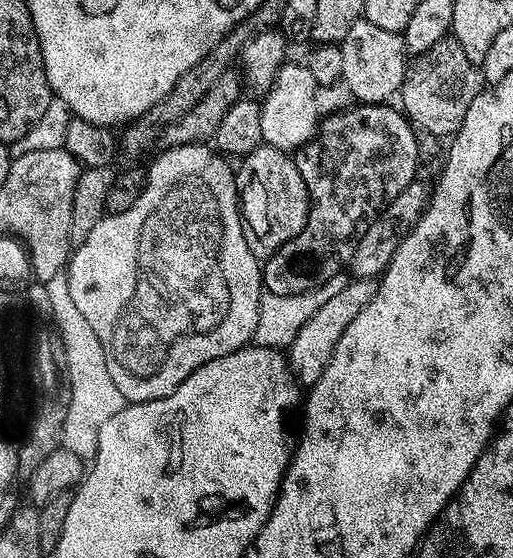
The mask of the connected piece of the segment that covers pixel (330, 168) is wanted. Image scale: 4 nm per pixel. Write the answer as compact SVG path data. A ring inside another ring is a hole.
M359 103L352 105L345 111L338 111L336 115L328 115L320 122L319 130L315 132L315 136L294 152L293 158L297 169L301 173L301 177L307 186L309 193L309 213L305 221L305 229L301 229L301 233L297 233L297 237L293 237L293 241L285 241L285 245L281 245L281 249L277 249L277 253L273 253L262 264L263 285L270 294L273 295L305 295L319 289L326 279L331 279L339 270L344 270L345 264L350 260L355 243L363 236L363 231L372 218L385 210L393 201L393 197L397 197L397 193L401 193L401 189L405 189L409 184L416 182L417 175L415 170L419 167L419 139L416 128L413 126L410 119L398 106L388 105L387 103Z

